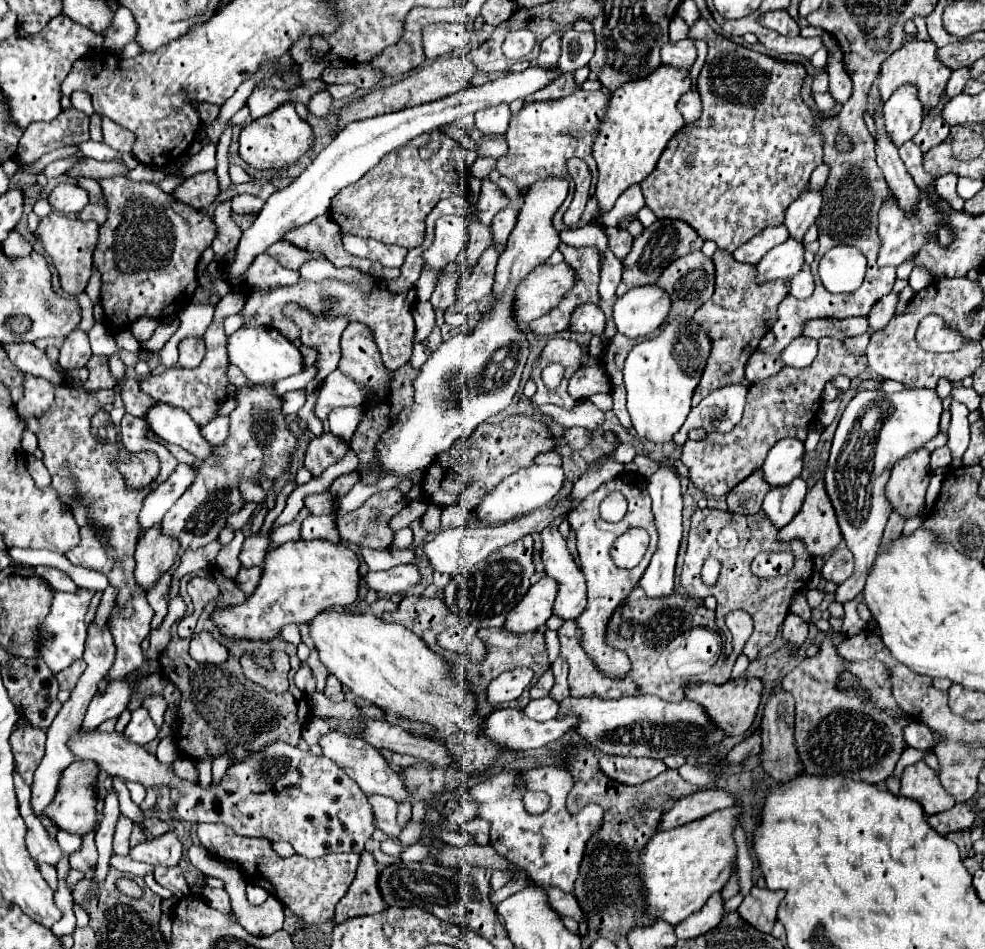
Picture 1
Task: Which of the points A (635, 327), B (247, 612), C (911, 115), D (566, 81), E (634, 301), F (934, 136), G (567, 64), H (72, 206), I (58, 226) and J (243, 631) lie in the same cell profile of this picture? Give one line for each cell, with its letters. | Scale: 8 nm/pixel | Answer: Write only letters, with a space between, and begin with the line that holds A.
A E
B J
C
D
F
G
H
I

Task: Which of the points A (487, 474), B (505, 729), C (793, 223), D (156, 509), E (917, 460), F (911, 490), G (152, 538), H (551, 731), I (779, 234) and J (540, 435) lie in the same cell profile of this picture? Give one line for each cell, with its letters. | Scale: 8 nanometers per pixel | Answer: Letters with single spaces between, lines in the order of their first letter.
A J
B H
C
D
E F
G
I

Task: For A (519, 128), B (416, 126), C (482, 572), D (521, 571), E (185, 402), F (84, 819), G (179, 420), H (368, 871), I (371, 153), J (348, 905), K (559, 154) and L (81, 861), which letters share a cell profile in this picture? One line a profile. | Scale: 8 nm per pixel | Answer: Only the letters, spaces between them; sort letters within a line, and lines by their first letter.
A K
B I
C D
E
F
G
H J
L

